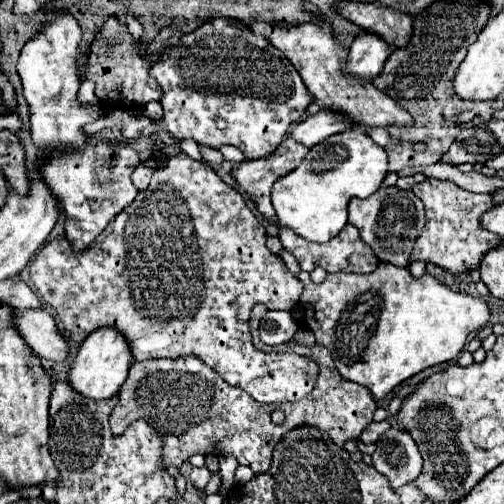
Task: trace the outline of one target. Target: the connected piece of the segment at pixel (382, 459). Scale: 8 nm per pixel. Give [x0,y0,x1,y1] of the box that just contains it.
[373,428,421,488]

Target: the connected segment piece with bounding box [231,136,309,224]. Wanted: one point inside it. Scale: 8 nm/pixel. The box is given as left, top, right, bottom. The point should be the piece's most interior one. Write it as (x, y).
(256, 177)

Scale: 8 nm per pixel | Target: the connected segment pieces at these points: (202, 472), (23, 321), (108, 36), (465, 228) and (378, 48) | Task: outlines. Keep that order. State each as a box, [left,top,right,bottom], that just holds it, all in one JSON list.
[[189,466,211,490],[15,310,69,362],[85,16,161,108],[409,178,503,276],[347,30,389,80]]

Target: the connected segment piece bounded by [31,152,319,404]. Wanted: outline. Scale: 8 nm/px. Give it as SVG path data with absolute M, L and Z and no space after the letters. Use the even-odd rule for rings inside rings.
M177 154L169 160L169 164L161 170L153 172L153 180L149 184L147 190L139 192L137 198L133 200L131 206L127 206L119 216L115 216L109 226L105 228L105 232L101 232L101 236L97 236L97 240L81 250L81 252L73 252L73 248L69 246L69 240L65 236L57 236L53 240L49 240L35 256L35 260L31 262L31 280L37 286L37 292L41 294L41 298L55 310L59 322L63 324L65 332L71 336L71 340L75 342L83 342L93 330L101 328L101 326L117 326L127 338L129 338L129 346L133 352L135 360L149 360L149 358L181 358L181 356L197 356L201 358L207 366L211 366L213 370L217 370L223 380L227 380L231 386L239 386L243 388L251 398L255 398L261 404L273 404L273 402L289 402L289 400L301 400L305 398L317 380L319 374L319 366L309 360L307 356L299 356L293 352L261 352L253 346L251 340L251 332L249 332L249 314L251 308L255 304L265 304L269 308L269 304L273 306L281 306L281 304L297 304L299 296L303 292L303 284L285 268L283 260L279 256L275 256L273 252L267 250L265 246L265 228L263 224L255 218L255 214L247 208L243 196L239 192L235 192L231 186L227 186L215 172L211 166L207 166L207 162L199 162L189 158L187 154Z

